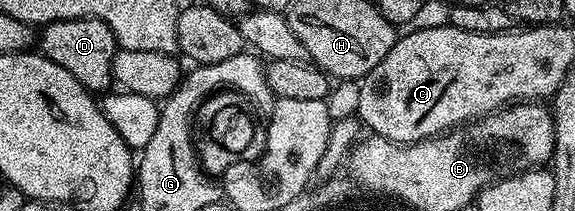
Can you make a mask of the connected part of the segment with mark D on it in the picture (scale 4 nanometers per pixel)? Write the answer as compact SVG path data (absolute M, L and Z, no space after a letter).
M58 19L42 28L43 36L38 36L38 50L49 61L69 69L86 91L103 93L112 86L111 62L117 50L115 34L105 21L100 19Z

